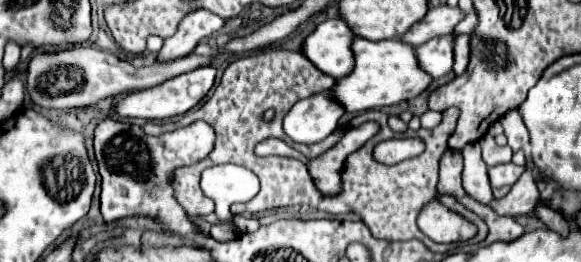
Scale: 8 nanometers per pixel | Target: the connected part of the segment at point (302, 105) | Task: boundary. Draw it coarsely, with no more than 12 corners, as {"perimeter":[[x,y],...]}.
{"perimeter":[[324,91],[298,101],[284,117],[296,143],[318,143],[344,109]]}

